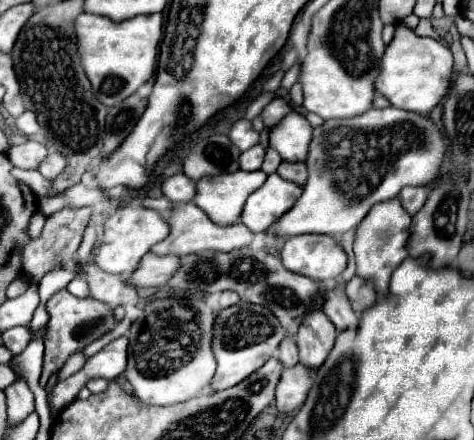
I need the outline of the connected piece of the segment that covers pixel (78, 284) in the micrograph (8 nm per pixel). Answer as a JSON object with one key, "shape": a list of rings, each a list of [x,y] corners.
{"shape":[[[82,276],[74,278],[66,288],[68,288],[70,294],[74,294],[74,296],[78,296],[78,298],[86,298],[86,296],[88,296],[88,284],[86,284],[86,280],[84,280]]]}

